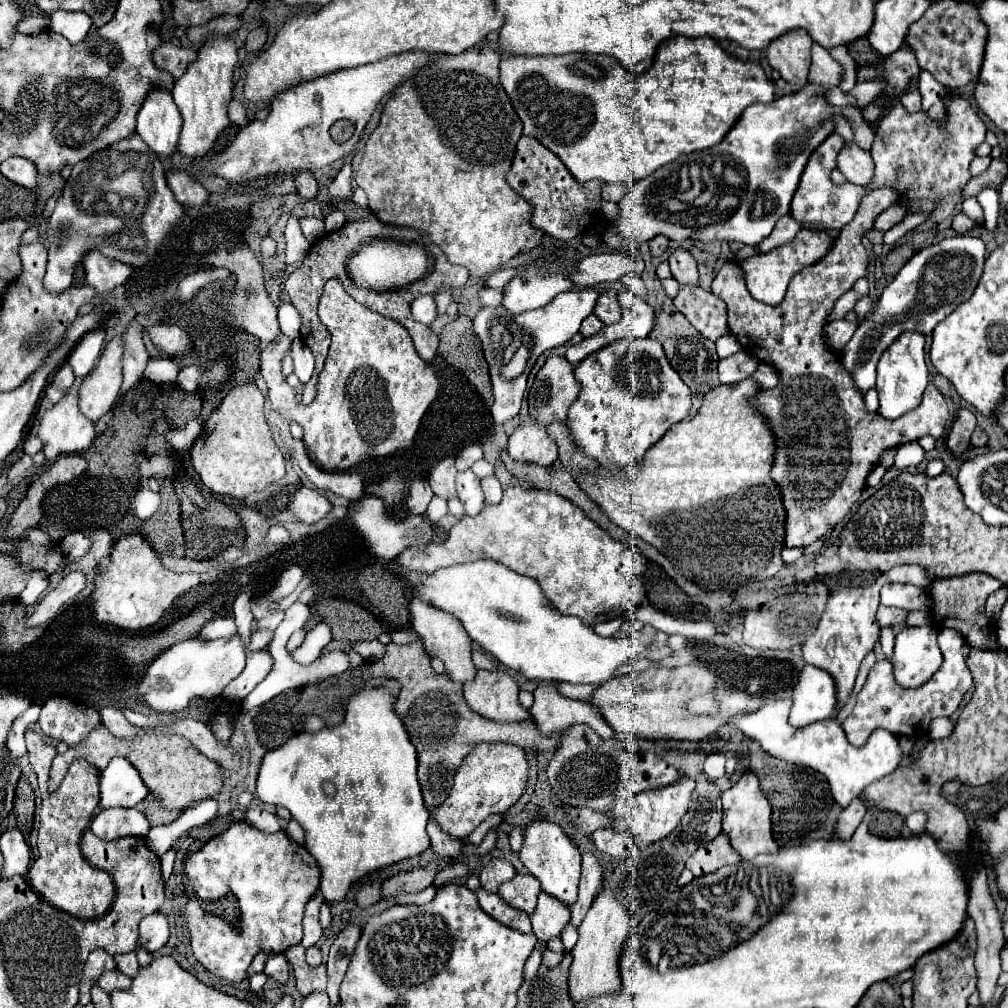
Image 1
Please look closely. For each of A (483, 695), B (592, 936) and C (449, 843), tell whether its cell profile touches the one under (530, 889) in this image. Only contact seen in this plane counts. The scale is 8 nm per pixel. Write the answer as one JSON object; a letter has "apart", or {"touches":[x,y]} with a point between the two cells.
{"A":"apart","B":"apart","C":"apart"}

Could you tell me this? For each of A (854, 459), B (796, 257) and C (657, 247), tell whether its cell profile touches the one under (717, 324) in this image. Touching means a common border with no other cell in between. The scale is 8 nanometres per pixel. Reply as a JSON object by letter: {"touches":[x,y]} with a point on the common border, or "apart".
{"A":{"touches":[725,308]},"B":"apart","C":"apart"}

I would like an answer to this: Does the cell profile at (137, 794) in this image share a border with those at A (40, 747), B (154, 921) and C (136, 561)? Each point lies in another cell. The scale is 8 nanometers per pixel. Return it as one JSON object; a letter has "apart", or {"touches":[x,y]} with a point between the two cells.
{"A":{"touches":[99,787]},"B":"apart","C":"apart"}

